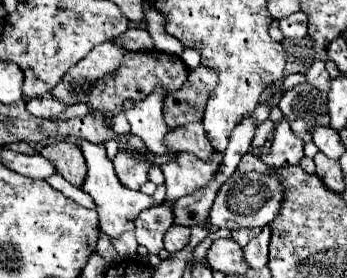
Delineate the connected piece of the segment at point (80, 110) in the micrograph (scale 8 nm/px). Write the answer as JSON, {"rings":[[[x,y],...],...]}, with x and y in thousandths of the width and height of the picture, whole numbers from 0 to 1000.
{"rings":[[[216,374],[187,388],[187,403],[176,403],[170,417],[159,417],[153,432],[199,432],[199,424],[222,424],[222,417],[245,417],[256,403],[256,374]]]}

